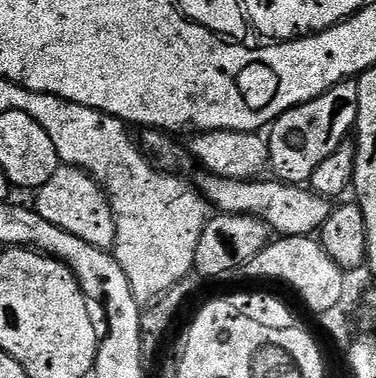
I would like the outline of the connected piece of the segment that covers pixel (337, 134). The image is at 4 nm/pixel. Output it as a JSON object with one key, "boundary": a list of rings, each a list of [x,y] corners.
{"boundary":[[[352,78],[335,84],[310,102],[286,110],[286,114],[277,118],[266,132],[271,175],[283,184],[307,185],[314,170],[326,162],[326,158],[339,144],[349,139],[357,118],[358,86]]]}

